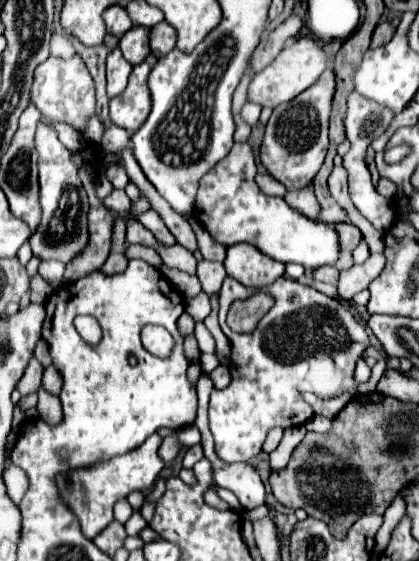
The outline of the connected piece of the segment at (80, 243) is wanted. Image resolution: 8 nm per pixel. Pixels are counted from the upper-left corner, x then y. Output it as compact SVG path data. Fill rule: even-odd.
M40 122L36 132L36 150L40 154L40 208L42 220L36 232L30 238L32 254L40 260L60 260L62 264L70 264L84 248L88 246L88 196L78 180L78 170L70 160L68 148L58 140L56 132Z

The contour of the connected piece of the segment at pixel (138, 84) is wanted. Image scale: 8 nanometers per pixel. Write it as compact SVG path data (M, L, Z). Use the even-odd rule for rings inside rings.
M148 62L134 66L126 90L110 100L110 120L128 132L136 132L150 114L150 70Z

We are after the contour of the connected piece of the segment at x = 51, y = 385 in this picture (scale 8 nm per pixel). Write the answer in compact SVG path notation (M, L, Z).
M48 366L44 370L44 378L42 378L42 386L52 392L52 394L58 394L60 388L62 388L62 380L60 380L60 372L56 372L56 368Z

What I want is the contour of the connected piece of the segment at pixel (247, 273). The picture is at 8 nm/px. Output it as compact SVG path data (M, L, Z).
M234 244L226 252L224 260L228 276L236 278L244 286L262 288L284 276L284 264L272 260L252 244Z

